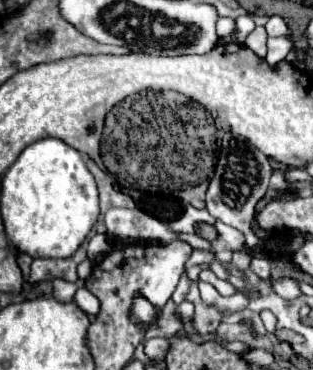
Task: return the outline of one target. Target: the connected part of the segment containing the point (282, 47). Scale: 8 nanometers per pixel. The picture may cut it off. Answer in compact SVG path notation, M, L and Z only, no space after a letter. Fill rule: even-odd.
M269 37L269 39L267 39L267 47L269 47L269 55L267 55L269 63L271 63L271 65L277 65L277 63L281 63L281 61L287 57L287 53L293 49L293 43L291 43L291 39L287 39L287 37Z

